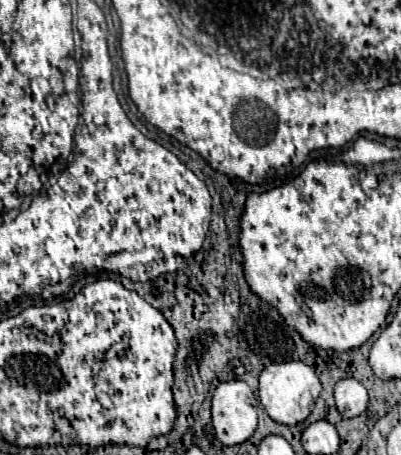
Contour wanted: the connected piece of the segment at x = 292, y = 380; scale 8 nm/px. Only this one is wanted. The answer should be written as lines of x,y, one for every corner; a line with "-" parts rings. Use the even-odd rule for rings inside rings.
297,360
269,364
267,368
263,368
263,372
259,376
259,402
261,402
261,406
267,410
267,414
275,422
281,422
287,426
295,426
297,422
303,422
311,414
319,394
321,394
321,382
317,378
315,370
303,362
297,362

